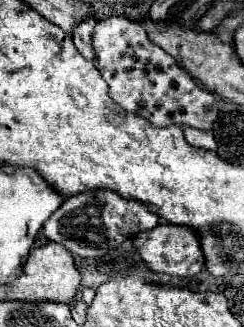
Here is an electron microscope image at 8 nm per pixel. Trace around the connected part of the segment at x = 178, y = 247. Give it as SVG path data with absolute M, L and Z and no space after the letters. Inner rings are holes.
M160 224L148 232L138 232L132 238L134 250L140 254L140 258L146 262L146 266L152 272L162 272L170 276L180 276L180 278L190 278L196 276L204 268L204 256L198 244L198 238L190 228L178 228L172 224Z

